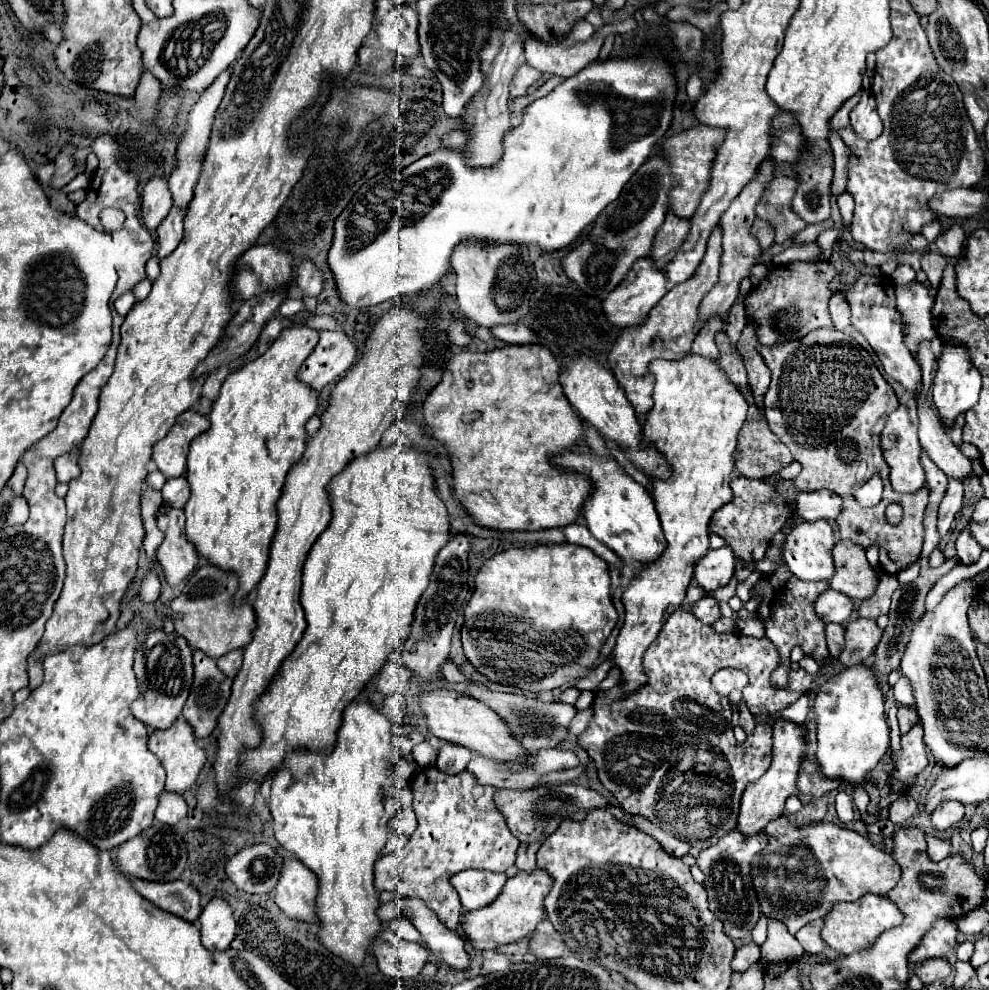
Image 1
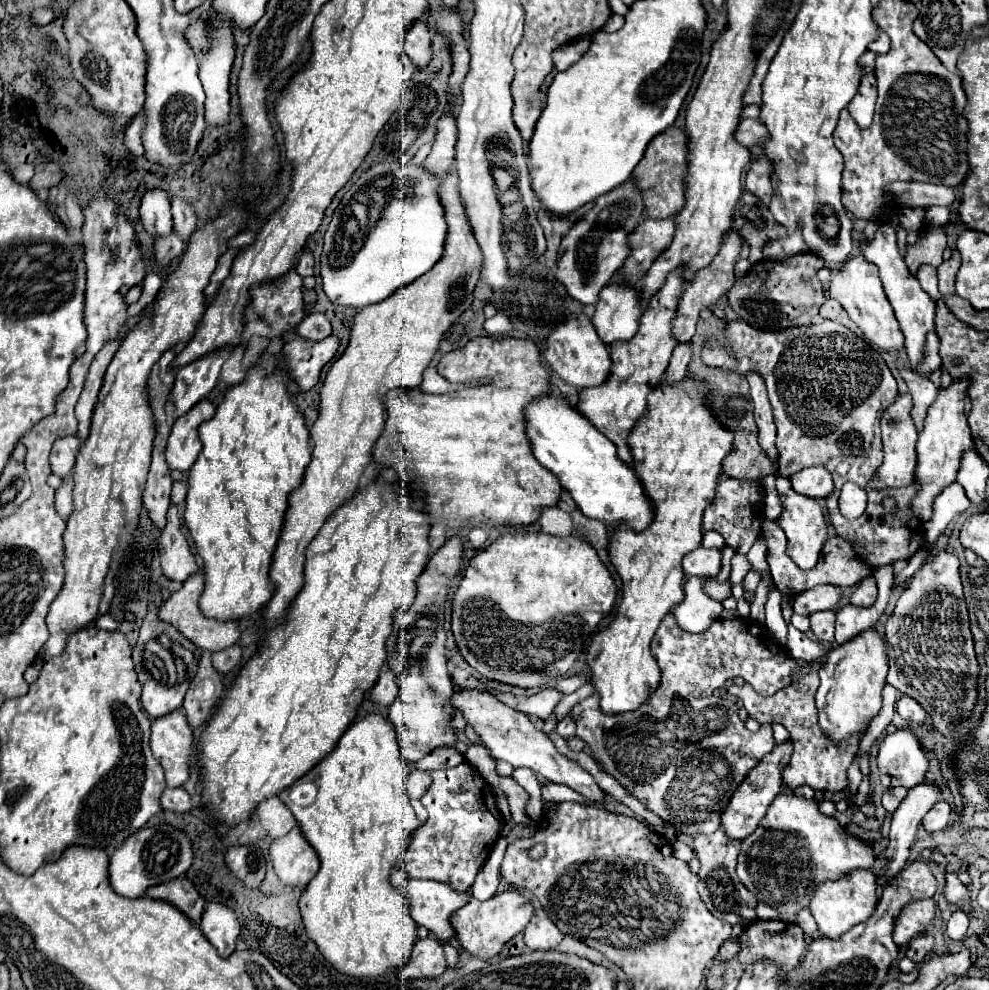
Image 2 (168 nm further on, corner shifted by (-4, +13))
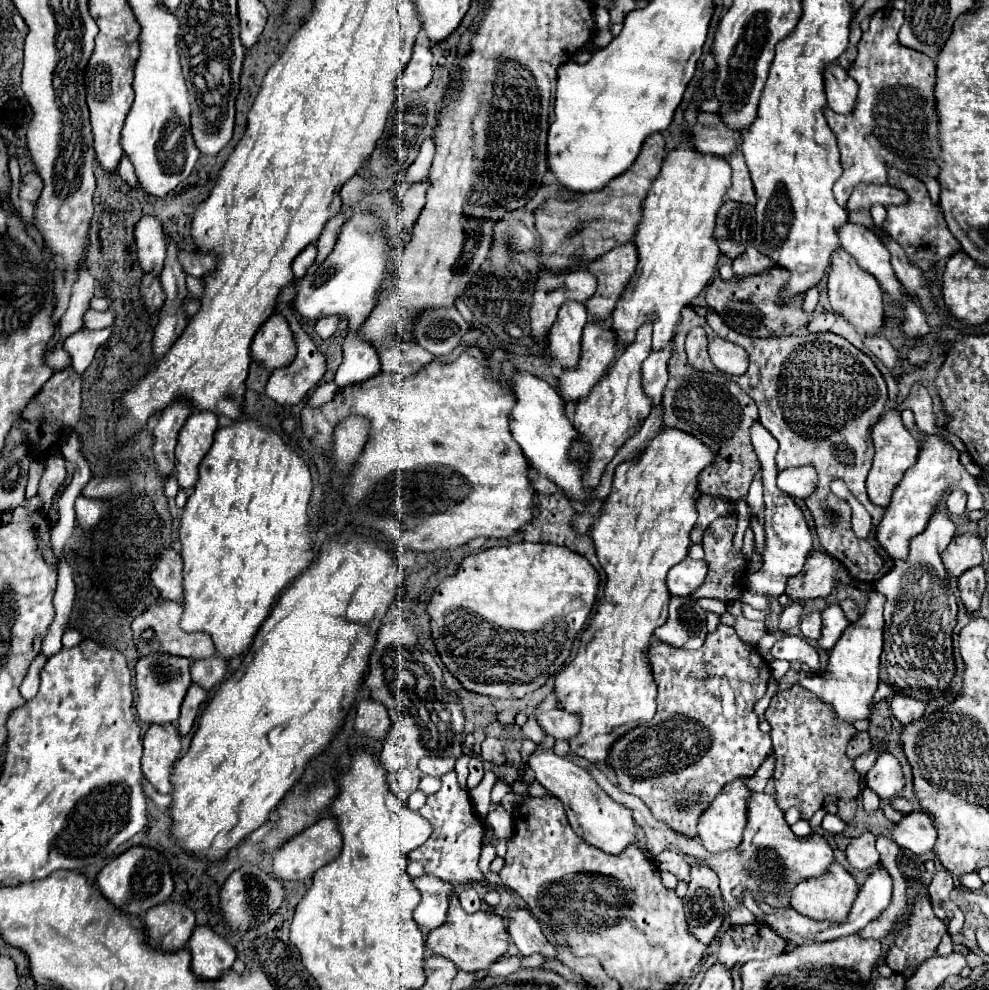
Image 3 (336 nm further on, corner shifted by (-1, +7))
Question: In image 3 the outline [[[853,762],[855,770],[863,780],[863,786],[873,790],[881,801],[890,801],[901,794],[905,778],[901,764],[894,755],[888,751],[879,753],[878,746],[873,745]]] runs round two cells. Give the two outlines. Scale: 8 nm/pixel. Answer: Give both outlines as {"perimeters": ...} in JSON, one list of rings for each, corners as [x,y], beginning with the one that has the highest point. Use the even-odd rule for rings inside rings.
{"perimeters":[[[[873,745],[868,752],[860,754],[854,759],[855,770],[860,774],[862,780],[865,779],[866,773],[877,761],[879,758],[878,746]]],[[[888,751],[879,753],[876,763],[866,773],[862,784],[873,790],[881,801],[890,801],[900,795],[904,788],[905,778],[901,764]]]]}

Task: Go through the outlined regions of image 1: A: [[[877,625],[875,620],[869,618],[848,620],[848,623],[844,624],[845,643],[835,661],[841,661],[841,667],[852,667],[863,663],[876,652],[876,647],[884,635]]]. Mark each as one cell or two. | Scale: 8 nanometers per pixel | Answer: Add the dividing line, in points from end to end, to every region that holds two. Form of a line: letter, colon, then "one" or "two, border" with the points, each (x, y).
A: one

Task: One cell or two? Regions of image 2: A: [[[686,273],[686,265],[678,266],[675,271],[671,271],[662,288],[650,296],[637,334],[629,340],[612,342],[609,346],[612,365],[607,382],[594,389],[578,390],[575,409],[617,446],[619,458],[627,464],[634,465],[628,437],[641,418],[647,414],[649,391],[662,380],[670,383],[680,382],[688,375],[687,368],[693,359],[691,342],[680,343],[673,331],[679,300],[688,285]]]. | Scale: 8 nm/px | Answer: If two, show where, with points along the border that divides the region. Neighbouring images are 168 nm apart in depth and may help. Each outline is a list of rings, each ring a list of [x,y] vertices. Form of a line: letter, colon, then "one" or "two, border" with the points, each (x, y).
A: two, border (679, 342), (669, 358), (663, 379)

